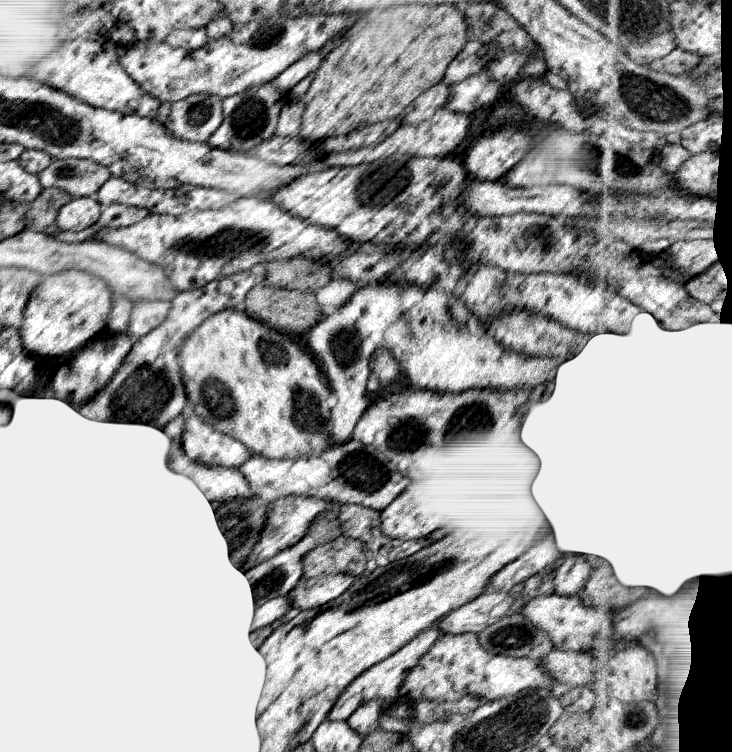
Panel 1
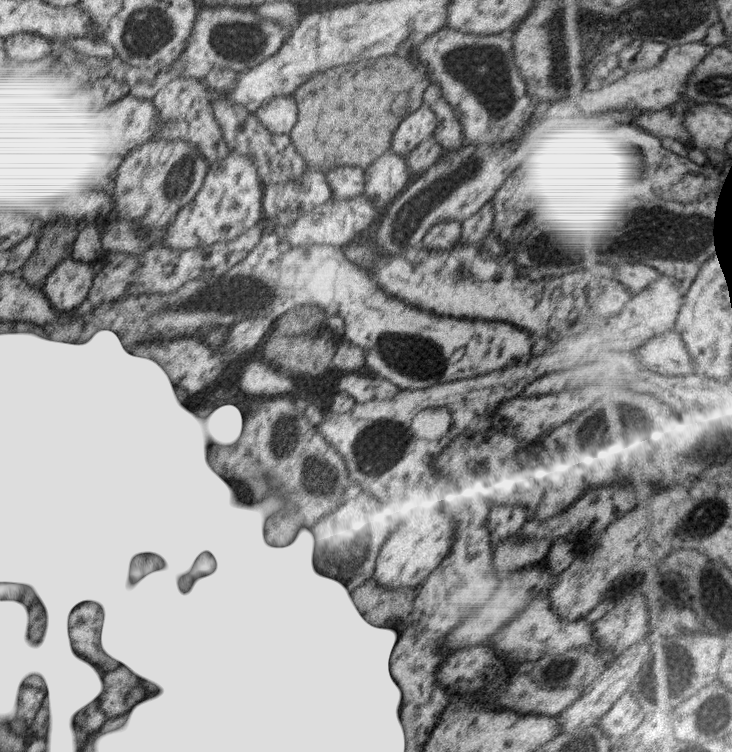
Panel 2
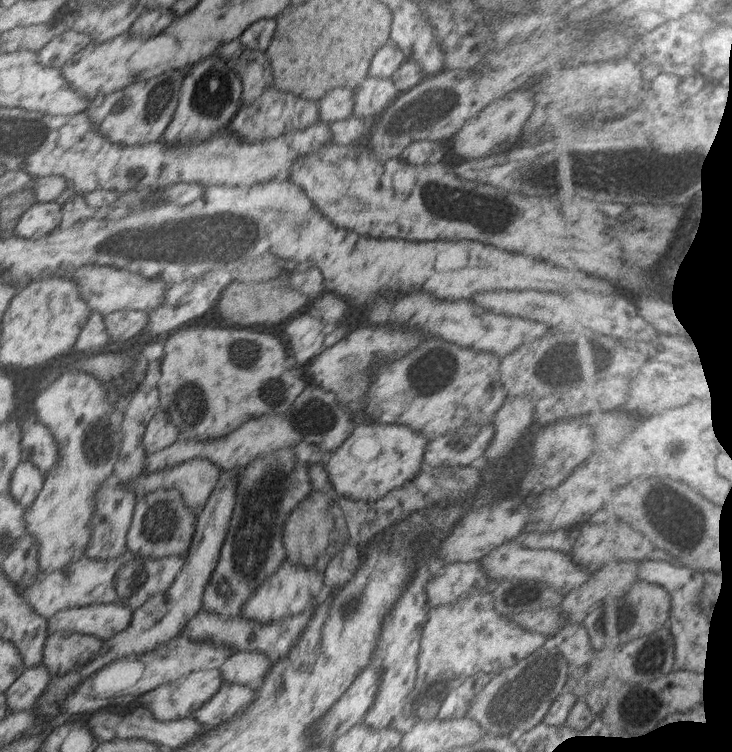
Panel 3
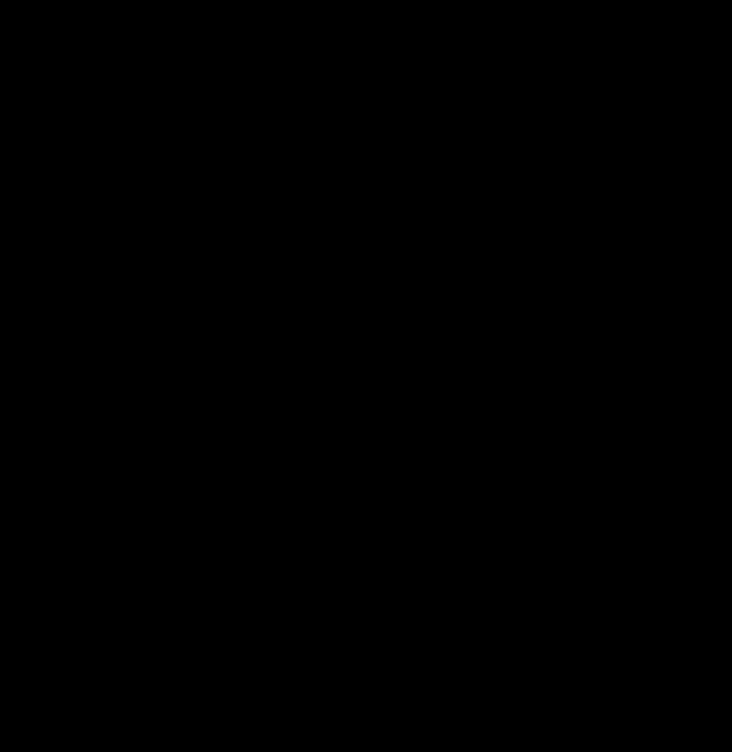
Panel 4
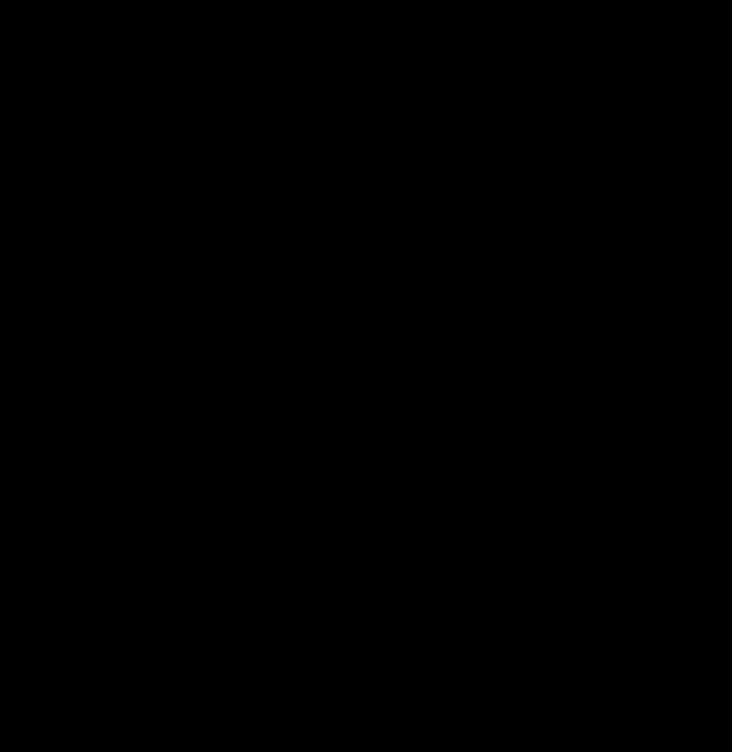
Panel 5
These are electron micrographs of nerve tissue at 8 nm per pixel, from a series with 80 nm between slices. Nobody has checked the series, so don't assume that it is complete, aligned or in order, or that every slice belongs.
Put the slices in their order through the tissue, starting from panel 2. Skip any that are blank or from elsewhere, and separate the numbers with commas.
2, 3, 1

